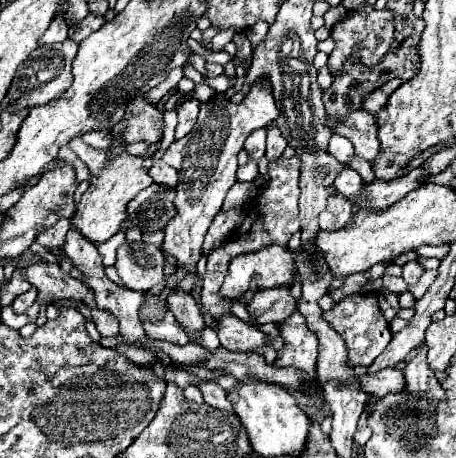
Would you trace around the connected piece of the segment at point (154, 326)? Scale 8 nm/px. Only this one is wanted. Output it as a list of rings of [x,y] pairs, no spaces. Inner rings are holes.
[[[170,311],[166,313],[166,317],[164,317],[162,321],[146,323],[146,325],[144,325],[144,331],[146,331],[146,335],[152,337],[152,339],[166,339],[166,341],[172,341],[172,343],[178,343],[178,345],[190,341],[190,339],[186,337],[186,333],[180,329],[180,325],[176,323],[176,319],[174,319],[174,315],[172,315]]]

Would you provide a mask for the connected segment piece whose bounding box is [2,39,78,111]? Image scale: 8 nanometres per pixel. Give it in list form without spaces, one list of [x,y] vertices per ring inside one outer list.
[[[66,39],[64,43],[36,47],[28,55],[28,59],[20,65],[20,69],[16,71],[16,77],[12,79],[12,85],[8,87],[8,93],[2,101],[2,107],[8,107],[10,103],[14,103],[14,107],[10,111],[18,111],[24,107],[44,105],[44,103],[52,101],[56,95],[60,95],[62,89],[66,89],[70,85],[70,65],[72,65],[72,59],[76,57],[76,49],[78,49],[78,45],[70,39]]]

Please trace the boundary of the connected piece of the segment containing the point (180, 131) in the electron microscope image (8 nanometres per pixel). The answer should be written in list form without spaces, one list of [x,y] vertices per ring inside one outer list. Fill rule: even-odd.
[[[190,98],[184,101],[178,107],[178,127],[176,127],[176,139],[182,139],[190,133],[190,129],[194,127],[196,119],[198,119],[198,111],[200,111],[200,101]]]

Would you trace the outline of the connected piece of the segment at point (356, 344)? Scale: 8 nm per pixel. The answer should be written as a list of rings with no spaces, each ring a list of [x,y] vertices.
[[[370,293],[370,295],[350,295],[350,297],[342,299],[340,303],[336,303],[322,317],[344,339],[344,345],[346,345],[346,351],[348,351],[348,361],[346,361],[348,367],[358,367],[358,365],[370,367],[372,361],[386,349],[386,345],[392,337],[374,293]]]

